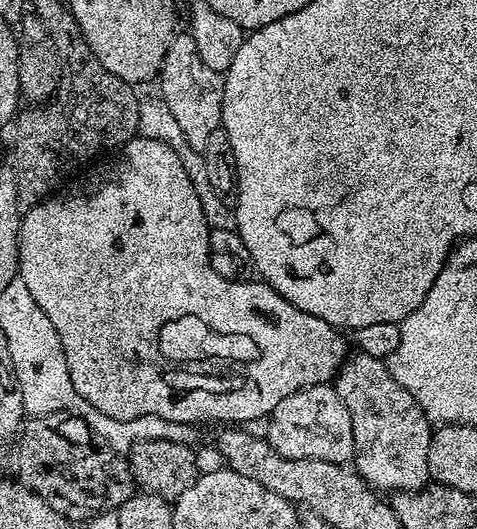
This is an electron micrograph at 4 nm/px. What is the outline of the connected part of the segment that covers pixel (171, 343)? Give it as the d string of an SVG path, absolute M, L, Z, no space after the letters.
M136 135L135 139L123 145L121 155L123 155L123 157L120 158L119 165L115 168L115 173L113 173L92 196L67 196L64 200L48 198L35 208L26 209L26 211L22 213L19 222L18 279L25 282L25 286L29 288L29 294L33 294L33 302L37 302L37 306L41 306L41 310L45 312L45 318L49 318L49 322L53 322L53 330L57 330L57 338L61 338L61 350L65 350L65 362L69 366L69 378L73 378L73 390L77 390L77 394L81 394L81 398L85 398L85 402L89 402L89 406L93 406L111 420L137 420L139 418L145 418L146 416L156 416L161 420L167 420L170 424L190 424L192 426L200 426L199 424L245 426L250 420L256 420L262 416L270 416L271 411L273 411L280 402L285 402L285 398L289 398L301 390L311 388L314 384L331 384L332 381L336 379L339 369L344 367L345 361L349 356L347 344L343 341L344 333L336 330L332 324L325 322L321 318L313 318L313 314L305 314L305 310L297 310L297 306L293 306L284 296L273 291L268 284L262 282L254 282L255 284L238 284L237 281L231 280L235 278L228 278L224 273L219 271L218 267L213 263L213 257L211 255L211 229L207 226L205 210L201 206L200 199L197 198L197 190L193 190L193 182L189 182L189 174L185 174L185 166L181 166L181 158L177 158L177 154L173 154L173 150L169 150L167 144L161 143L160 140Z

